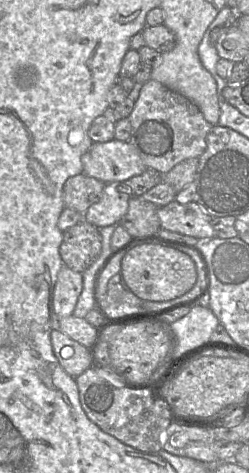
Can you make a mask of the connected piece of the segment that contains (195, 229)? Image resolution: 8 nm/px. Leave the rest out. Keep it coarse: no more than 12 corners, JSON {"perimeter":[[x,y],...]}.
{"perimeter":[[197,202],[158,208],[161,228],[198,240],[215,237]]}

